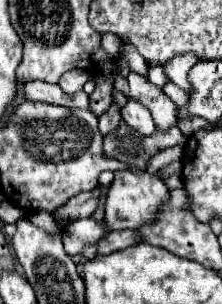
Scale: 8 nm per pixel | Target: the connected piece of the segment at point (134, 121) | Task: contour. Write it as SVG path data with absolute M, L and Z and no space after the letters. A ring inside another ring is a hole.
M127 98L127 104L121 108L121 116L133 130L137 130L141 134L153 134L153 130L155 130L155 122L153 122L149 110L145 106L141 106L141 102L135 98Z

